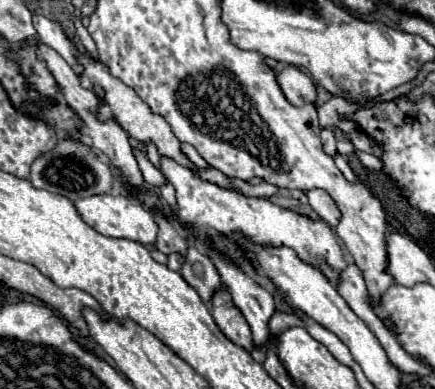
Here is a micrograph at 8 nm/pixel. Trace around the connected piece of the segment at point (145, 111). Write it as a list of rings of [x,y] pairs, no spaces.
[[[82,53],[82,55],[80,55],[80,61],[84,61],[82,85],[84,85],[86,89],[92,89],[92,85],[100,85],[100,87],[106,91],[104,97],[108,97],[108,105],[100,105],[100,109],[104,109],[104,117],[116,119],[118,125],[120,125],[122,129],[126,129],[128,135],[134,137],[136,141],[140,141],[140,143],[144,143],[144,145],[146,145],[148,141],[154,141],[156,147],[158,147],[158,153],[168,153],[168,157],[176,157],[176,161],[184,161],[184,165],[192,165],[192,163],[186,159],[186,155],[180,151],[180,141],[174,137],[170,125],[168,125],[160,115],[154,115],[154,113],[148,109],[148,105],[136,95],[134,89],[130,89],[130,87],[124,85],[122,81],[116,81],[116,77],[112,77],[112,75],[108,73],[108,69],[104,69],[104,65],[98,63],[98,61],[94,61],[90,55]]]

